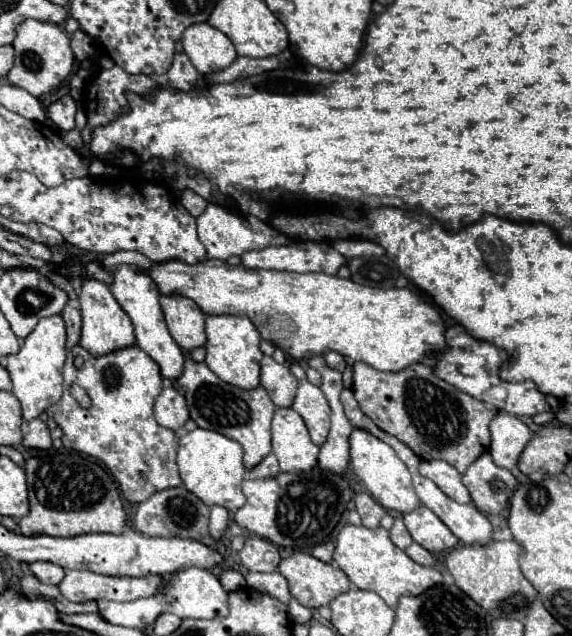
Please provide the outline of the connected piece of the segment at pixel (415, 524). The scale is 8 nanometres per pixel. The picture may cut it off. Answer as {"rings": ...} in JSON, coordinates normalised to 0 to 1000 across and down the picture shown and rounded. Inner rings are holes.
{"rings":[[[731,797],[720,807],[710,807],[706,822],[720,847],[752,869],[769,869],[801,857],[801,847],[748,797]]]}

